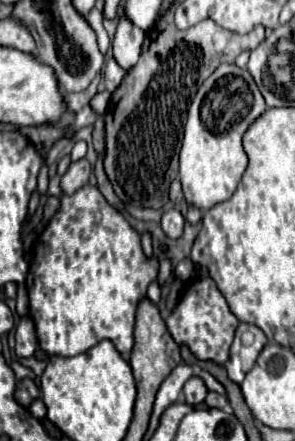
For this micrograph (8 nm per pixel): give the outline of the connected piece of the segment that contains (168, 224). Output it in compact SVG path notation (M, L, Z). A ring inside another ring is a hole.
M169 209L169 211L163 213L161 229L165 231L165 235L167 235L169 239L177 239L177 237L181 237L181 233L183 233L183 223L185 223L183 215L181 215L177 209Z

